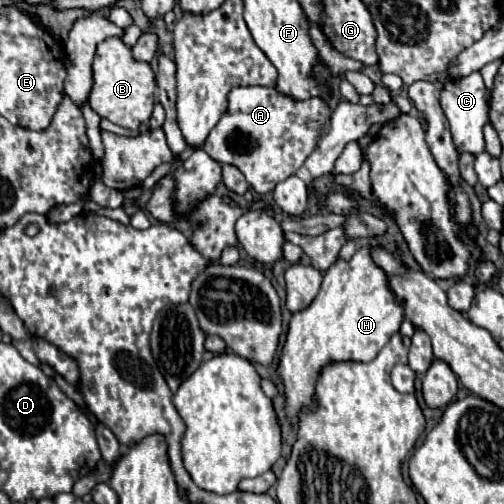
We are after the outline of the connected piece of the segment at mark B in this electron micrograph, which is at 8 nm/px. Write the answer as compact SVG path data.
M110 37L98 45L94 57L94 87L88 97L90 107L104 119L126 127L126 129L140 129L148 123L154 103L156 103L156 79L148 63L134 61L132 51L128 45L122 43L118 37Z

